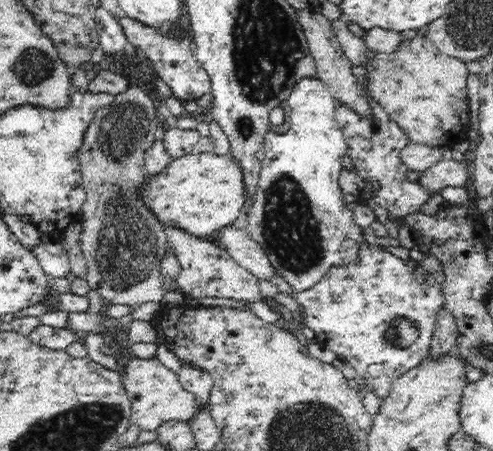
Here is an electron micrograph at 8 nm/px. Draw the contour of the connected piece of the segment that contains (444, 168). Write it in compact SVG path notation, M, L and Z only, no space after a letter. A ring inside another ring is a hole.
M444 157L434 166L418 173L413 182L426 189L428 194L438 194L446 187L465 187L466 180L468 180L468 172L465 164Z

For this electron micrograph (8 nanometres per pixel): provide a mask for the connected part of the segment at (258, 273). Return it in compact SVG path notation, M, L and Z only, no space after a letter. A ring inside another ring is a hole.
M228 225L218 230L218 240L224 250L240 265L260 280L276 276L268 255L262 247L250 236L248 231Z

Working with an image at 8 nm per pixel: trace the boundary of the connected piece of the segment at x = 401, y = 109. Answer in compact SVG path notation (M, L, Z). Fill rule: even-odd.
M424 31L414 38L400 40L392 52L376 53L366 62L366 68L364 90L406 133L410 143L444 148L467 139L470 122L467 63L442 54Z

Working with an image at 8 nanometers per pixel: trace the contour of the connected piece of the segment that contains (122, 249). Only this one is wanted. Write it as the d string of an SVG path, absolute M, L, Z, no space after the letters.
M128 87L107 108L96 112L88 127L78 158L81 168L85 201L80 208L79 221L82 225L81 249L87 264L86 282L89 289L95 289L105 305L140 306L146 302L162 303L165 298L162 280L161 260L167 244L159 216L144 202L143 186L146 177L145 155L158 140L160 124L156 111L156 100L152 100L144 89Z

